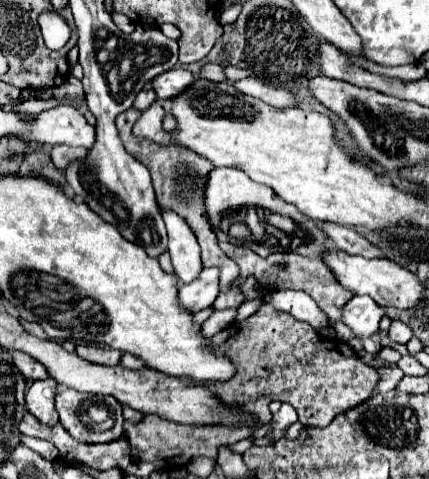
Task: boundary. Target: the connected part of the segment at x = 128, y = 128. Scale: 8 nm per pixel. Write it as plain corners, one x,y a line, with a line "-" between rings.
129,108
123,114
119,114
115,120
125,148
129,150
131,156
135,156
139,162
143,162
149,168
153,188
157,194
157,204
163,210
171,210
171,212
179,214
189,224
189,228
197,236
199,246
203,250
203,266
217,266
221,270
221,282
219,282
221,290
227,290
231,286
231,282
235,282
239,278
239,268
219,248
217,236
209,224
209,216
205,214
205,178
209,178
209,170
215,168
213,162
209,162
207,158
201,158
199,154
193,154
193,150
185,150
185,146
177,146
177,144
161,146
153,140
133,136
133,124
137,122
139,116
141,116
141,112
137,108

